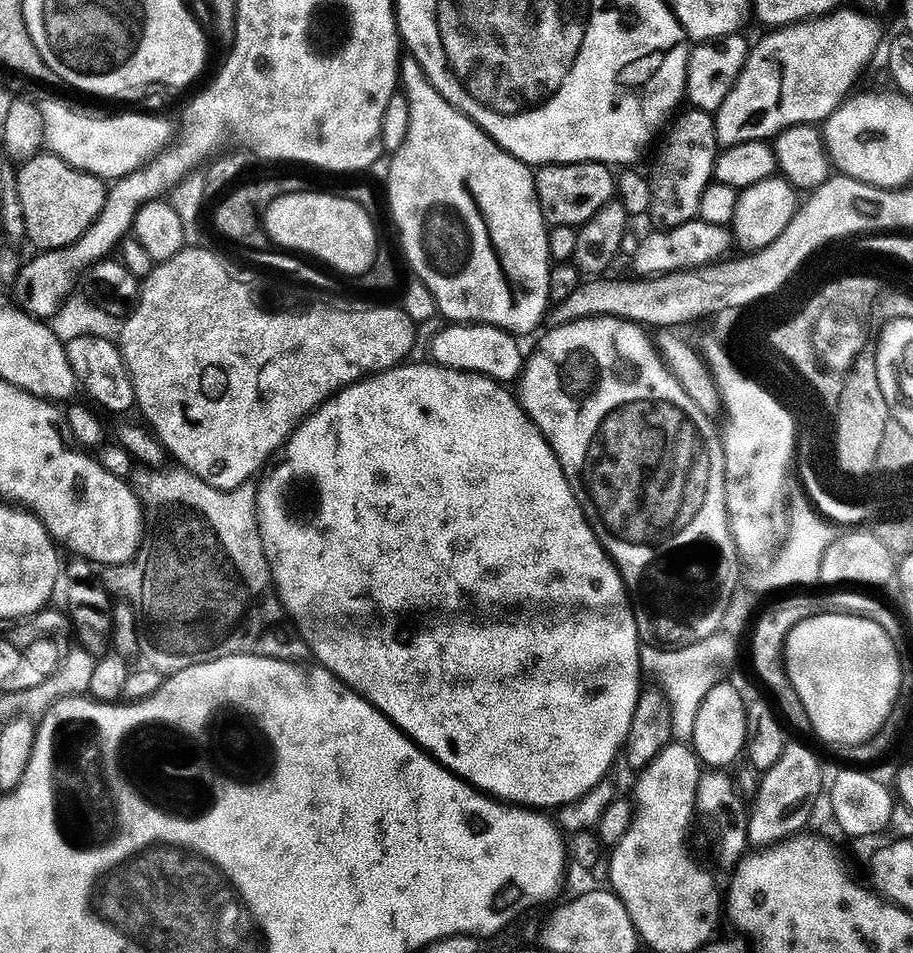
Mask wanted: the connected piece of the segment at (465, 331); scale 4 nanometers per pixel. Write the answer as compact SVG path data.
M453 323L444 327L448 328L442 329L432 340L431 363L463 372L477 372L479 376L488 376L491 380L519 381L526 363L526 352L520 349L521 341L511 332L489 324Z

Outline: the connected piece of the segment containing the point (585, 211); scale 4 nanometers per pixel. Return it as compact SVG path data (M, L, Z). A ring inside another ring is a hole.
M545 164L536 172L536 189L542 214L552 228L575 228L590 222L598 210L613 203L617 177L606 164Z

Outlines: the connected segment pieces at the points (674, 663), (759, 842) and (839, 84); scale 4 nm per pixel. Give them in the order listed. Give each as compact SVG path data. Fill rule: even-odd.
M717 634L700 643L678 649L653 648L643 645L640 650L641 669L658 681L657 685L671 708L673 731L687 731L692 726L692 716L696 714L702 699L700 684L717 681L716 668L728 664L736 656L736 644L725 634Z
M792 742L761 780L764 781L756 792L756 801L750 804L748 817L748 842L756 850L772 848L809 827L809 809L824 790L822 761L806 745Z
M846 6L842 9L836 9L831 16L821 16L817 20L805 20L800 24L791 24L786 28L773 29L765 33L764 35L766 36L757 45L754 44L749 49L747 62L744 63L742 74L739 76L738 82L727 96L726 102L724 102L714 114L716 118L716 136L719 139L721 147L732 148L734 145L749 144L752 141L758 141L760 143L768 142L776 139L776 137L780 136L786 129L794 128L802 124L818 126L835 114L841 104L853 93L854 89L852 88L865 72L866 68L871 64L884 38L884 30L880 24L882 22L877 17L872 17L862 10L856 8L852 10L850 8L850 6Z

